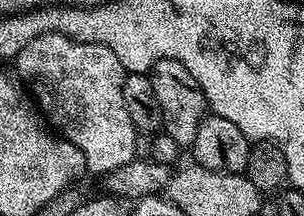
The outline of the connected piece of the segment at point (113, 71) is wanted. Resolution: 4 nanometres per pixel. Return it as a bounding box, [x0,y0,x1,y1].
[16,34,139,176]

